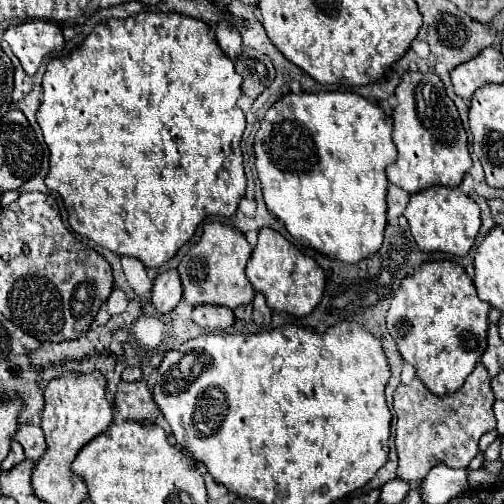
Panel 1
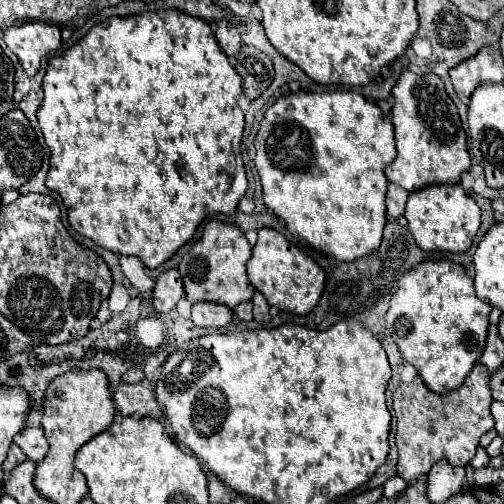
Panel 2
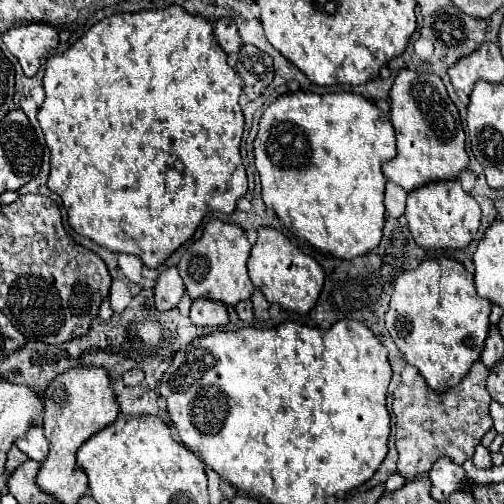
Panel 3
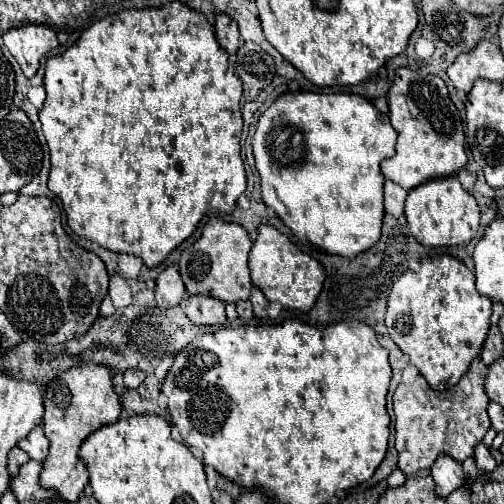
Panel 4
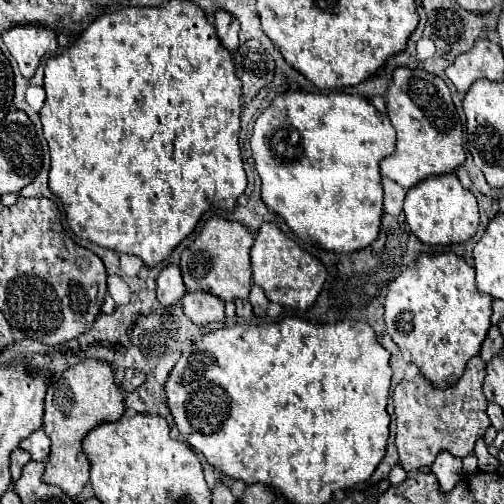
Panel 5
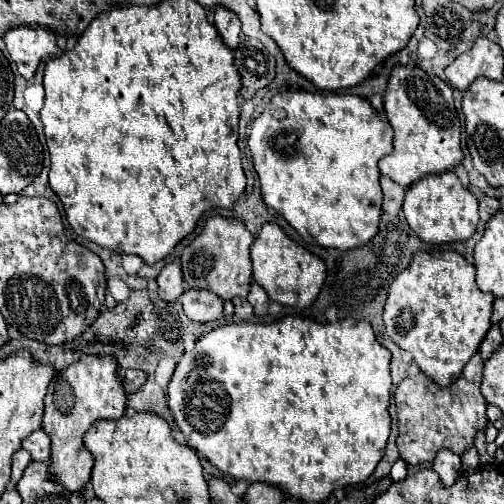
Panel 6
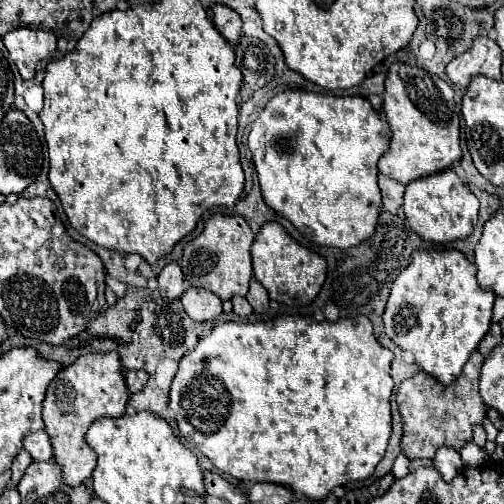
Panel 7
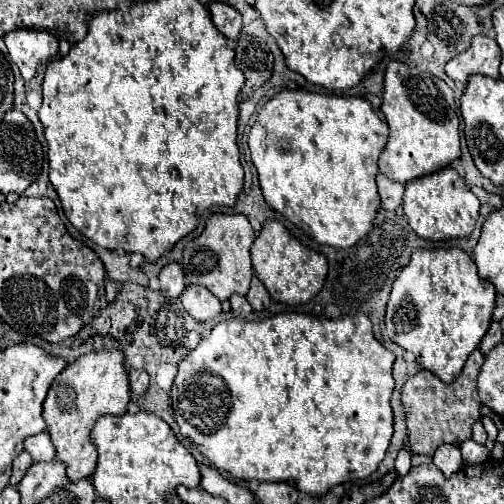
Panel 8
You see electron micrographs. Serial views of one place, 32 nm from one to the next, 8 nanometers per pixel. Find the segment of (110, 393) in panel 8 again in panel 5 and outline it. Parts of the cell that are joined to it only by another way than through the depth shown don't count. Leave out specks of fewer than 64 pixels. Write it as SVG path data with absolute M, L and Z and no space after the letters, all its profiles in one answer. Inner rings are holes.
M86 358L70 366L60 376L54 374L44 408L44 432L52 440L52 450L46 462L44 482L62 488L68 496L78 496L90 478L90 460L82 450L82 438L96 424L118 420L124 414L124 392L114 380L114 366L106 360Z

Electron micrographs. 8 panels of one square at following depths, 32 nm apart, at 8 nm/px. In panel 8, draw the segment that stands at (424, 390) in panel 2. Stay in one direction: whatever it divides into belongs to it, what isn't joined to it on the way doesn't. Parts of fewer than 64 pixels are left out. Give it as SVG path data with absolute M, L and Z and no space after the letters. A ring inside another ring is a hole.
M474 350L462 374L452 382L444 384L436 374L428 370L420 370L416 376L408 378L402 388L402 404L406 410L406 426L408 426L408 444L414 454L432 456L442 444L460 446L464 440L472 436L472 424L480 420L480 400L476 392L476 376L484 364L484 354Z

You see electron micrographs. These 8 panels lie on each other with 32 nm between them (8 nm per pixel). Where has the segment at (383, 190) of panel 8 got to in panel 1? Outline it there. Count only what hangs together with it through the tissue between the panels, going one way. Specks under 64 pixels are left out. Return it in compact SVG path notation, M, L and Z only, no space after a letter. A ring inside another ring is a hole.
M394 184L388 186L388 198L386 198L386 202L388 202L388 218L390 220L396 220L400 214L404 214L408 198L410 198L410 194L406 190L396 188Z

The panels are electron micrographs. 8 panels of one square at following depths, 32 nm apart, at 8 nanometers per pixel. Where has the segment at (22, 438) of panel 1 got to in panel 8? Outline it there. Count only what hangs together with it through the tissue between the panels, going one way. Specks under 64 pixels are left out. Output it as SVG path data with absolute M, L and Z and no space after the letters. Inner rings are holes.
M40 432L24 440L24 450L34 458L34 462L52 462L56 460L56 448L48 432Z

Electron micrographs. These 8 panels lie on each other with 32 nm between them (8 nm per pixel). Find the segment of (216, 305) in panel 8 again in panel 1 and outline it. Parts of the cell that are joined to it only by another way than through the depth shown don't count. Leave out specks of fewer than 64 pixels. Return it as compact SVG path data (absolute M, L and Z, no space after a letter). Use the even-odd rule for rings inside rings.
M200 304L194 306L192 320L202 328L214 328L214 330L226 330L234 324L234 312L224 306L216 304Z

